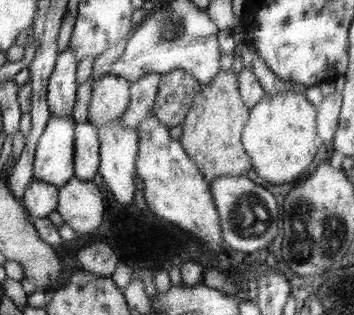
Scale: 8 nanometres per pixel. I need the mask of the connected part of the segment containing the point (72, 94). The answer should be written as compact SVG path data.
M66 46L66 51L62 52L57 58L47 84L46 100L51 116L70 116L73 113L73 108L77 101L77 64L72 46Z

